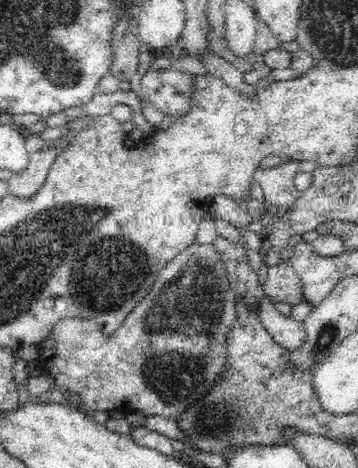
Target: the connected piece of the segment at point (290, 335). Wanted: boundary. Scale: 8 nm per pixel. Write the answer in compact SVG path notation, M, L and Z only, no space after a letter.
M263 296L259 301L258 315L271 338L289 350L295 350L305 343L307 334L303 322L296 321L290 316L281 315L275 308L275 302L269 296Z

